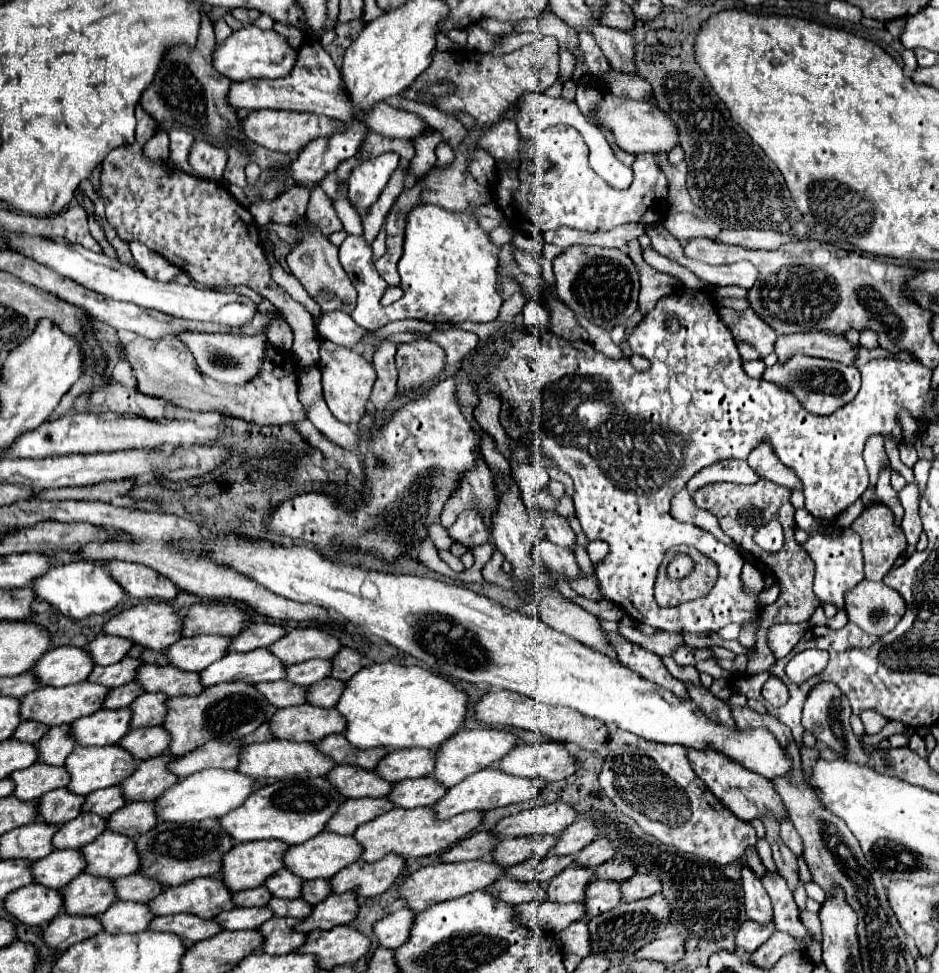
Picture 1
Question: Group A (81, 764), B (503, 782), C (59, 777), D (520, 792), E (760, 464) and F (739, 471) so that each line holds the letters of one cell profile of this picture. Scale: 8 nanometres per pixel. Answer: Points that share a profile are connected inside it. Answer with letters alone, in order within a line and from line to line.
A
B D
C
E
F

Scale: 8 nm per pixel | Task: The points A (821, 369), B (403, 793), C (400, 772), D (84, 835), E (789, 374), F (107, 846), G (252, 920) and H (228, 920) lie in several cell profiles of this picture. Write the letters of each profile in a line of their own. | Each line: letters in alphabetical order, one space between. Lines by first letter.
A E
B
C
D
F
G H

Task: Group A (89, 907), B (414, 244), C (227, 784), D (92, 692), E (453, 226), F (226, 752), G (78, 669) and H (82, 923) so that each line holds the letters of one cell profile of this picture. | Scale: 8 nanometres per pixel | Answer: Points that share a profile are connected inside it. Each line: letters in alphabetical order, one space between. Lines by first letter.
A
B E
C
D
F
G
H

